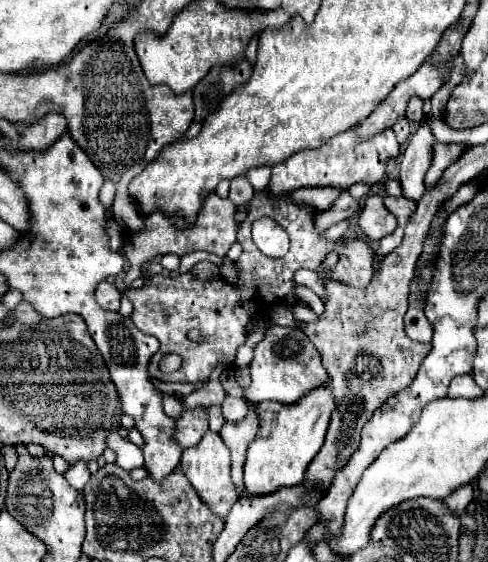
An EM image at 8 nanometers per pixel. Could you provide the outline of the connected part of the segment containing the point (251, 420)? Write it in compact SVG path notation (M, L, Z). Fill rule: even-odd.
M251 405L251 413L247 415L245 421L237 423L225 423L219 431L223 443L231 451L231 479L233 485L237 487L239 497L243 497L243 463L245 463L245 453L249 443L255 439L259 427L259 417L255 411L255 405Z

